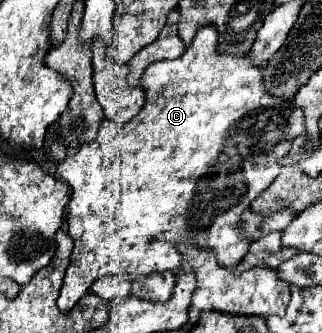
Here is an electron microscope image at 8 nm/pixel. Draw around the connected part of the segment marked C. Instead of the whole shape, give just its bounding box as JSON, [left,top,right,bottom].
[57,24,305,312]

